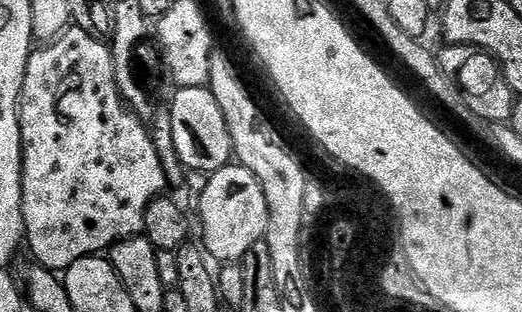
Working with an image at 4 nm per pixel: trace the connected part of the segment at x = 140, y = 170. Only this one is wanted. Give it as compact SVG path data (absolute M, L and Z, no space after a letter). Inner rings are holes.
M72 25L58 39L32 50L25 69L23 92L19 94L19 128L23 142L23 224L27 230L25 243L28 248L31 246L31 255L35 258L32 260L38 266L46 267L47 270L56 273L63 273L73 265L73 261L81 261L81 257L99 255L120 239L143 234L145 211L148 205L160 198L169 186L165 170L162 169L161 161L158 160L157 149L151 140L148 124L125 106L123 96L119 94L111 48L104 40L89 37L89 33Z

